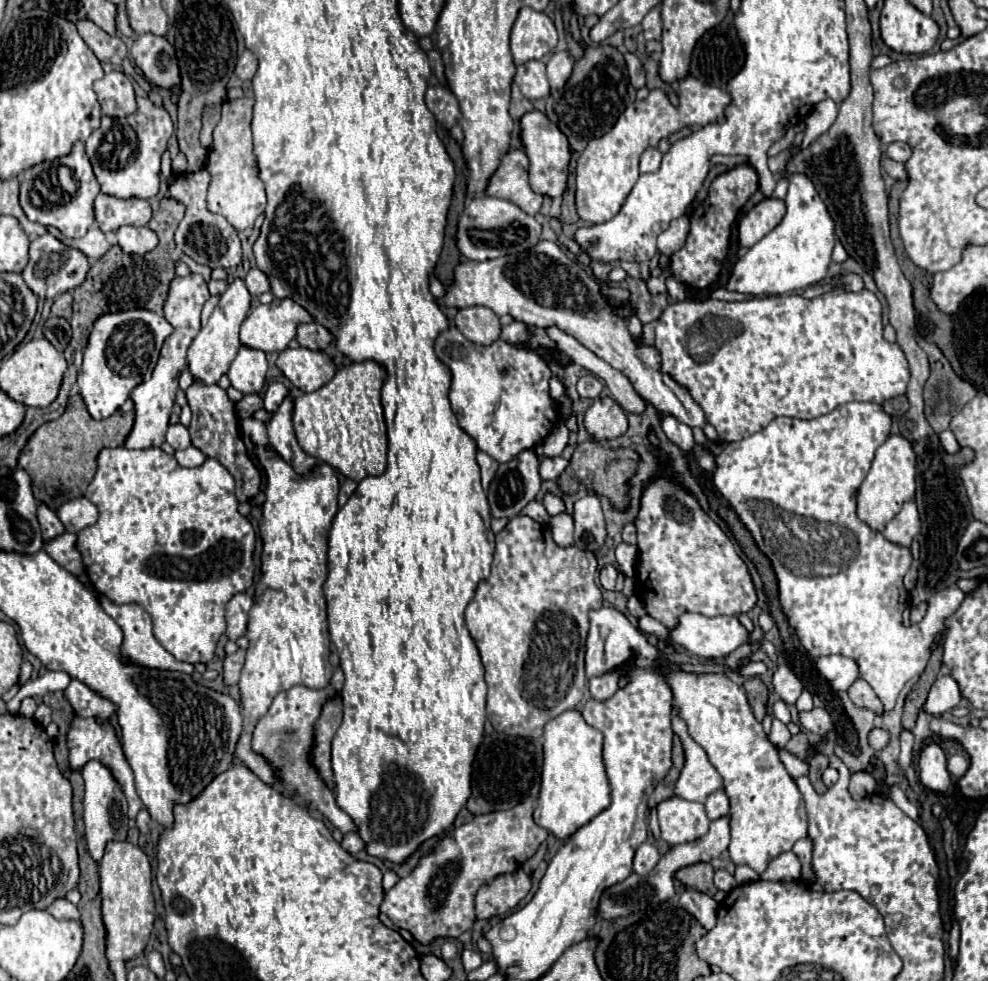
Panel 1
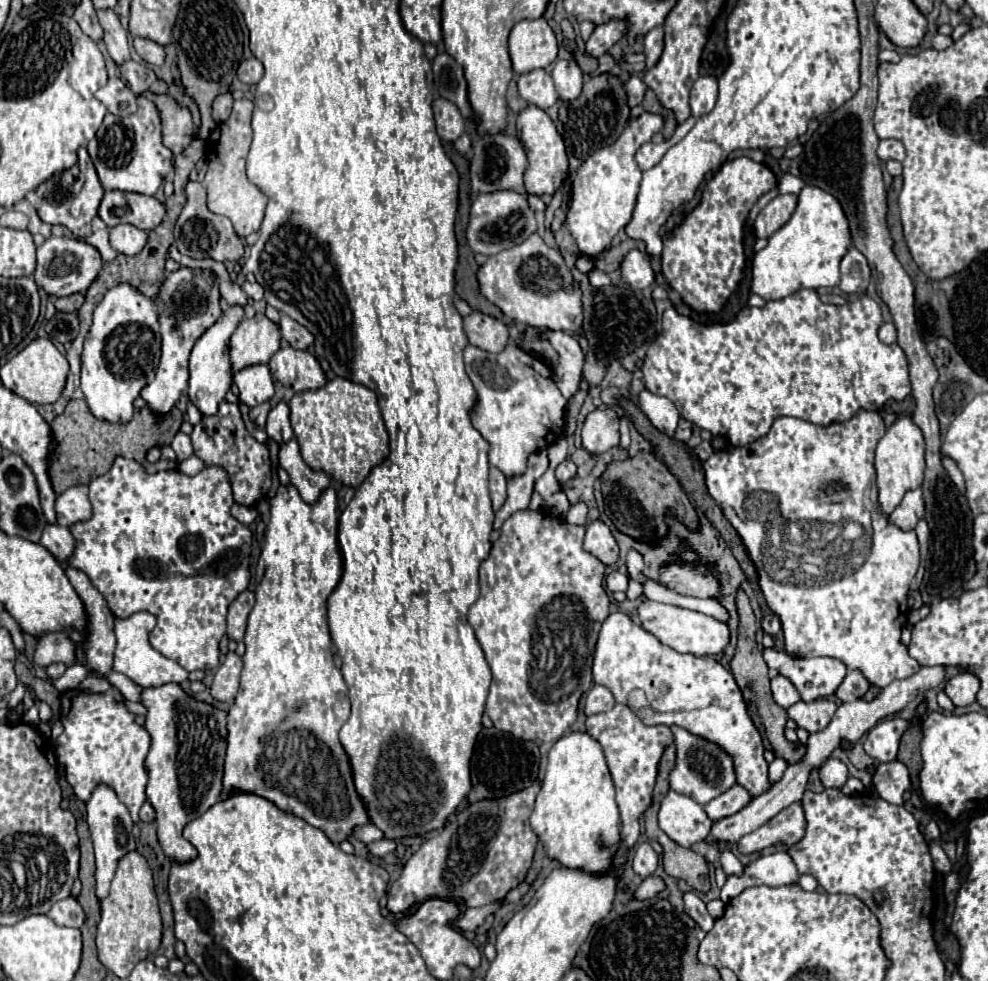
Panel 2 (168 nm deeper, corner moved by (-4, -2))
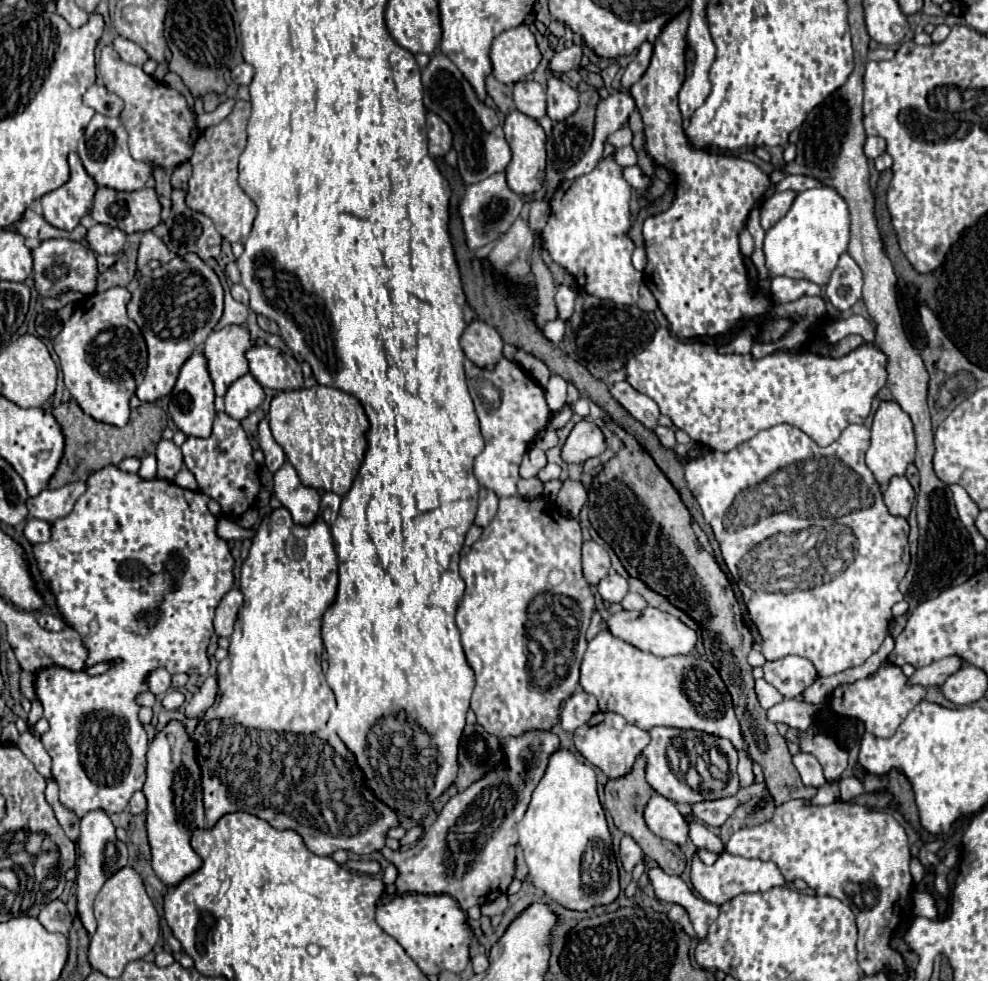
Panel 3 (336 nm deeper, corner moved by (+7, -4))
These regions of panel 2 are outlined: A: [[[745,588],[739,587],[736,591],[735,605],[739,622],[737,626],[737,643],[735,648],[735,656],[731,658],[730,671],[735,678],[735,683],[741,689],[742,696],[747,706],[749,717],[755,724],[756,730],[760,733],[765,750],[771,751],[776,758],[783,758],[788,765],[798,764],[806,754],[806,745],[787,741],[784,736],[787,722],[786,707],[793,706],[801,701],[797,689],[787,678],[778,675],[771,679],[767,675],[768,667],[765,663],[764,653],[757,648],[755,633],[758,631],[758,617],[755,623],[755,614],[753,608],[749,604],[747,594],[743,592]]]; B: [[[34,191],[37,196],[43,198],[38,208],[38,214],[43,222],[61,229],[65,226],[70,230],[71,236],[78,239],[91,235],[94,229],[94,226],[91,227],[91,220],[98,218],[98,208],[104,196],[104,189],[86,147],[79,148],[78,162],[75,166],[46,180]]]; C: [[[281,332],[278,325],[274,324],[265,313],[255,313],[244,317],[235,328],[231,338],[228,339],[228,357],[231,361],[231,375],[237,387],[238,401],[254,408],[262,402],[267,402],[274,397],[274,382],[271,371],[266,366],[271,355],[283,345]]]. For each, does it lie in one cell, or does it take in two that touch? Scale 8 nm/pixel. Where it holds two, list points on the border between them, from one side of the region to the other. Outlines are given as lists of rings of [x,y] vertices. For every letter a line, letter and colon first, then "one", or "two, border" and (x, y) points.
A: two, border (770, 680), (771, 696), (784, 708)
B: one
C: two, border (265, 365), (257, 363), (243, 367), (233, 376)

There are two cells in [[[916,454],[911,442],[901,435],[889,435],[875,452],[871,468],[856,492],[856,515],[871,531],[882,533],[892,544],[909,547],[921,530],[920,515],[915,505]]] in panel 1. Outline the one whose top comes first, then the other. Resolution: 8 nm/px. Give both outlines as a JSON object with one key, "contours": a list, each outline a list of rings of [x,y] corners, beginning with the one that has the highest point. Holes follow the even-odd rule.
{"contours":[[[[889,435],[875,452],[871,468],[856,492],[856,515],[871,531],[883,533],[906,502],[914,501],[916,495],[916,454],[911,442],[901,435]]],[[[915,501],[906,502],[903,509],[895,515],[883,530],[882,536],[892,544],[900,547],[909,547],[911,542],[918,537],[921,530],[920,515]]]]}

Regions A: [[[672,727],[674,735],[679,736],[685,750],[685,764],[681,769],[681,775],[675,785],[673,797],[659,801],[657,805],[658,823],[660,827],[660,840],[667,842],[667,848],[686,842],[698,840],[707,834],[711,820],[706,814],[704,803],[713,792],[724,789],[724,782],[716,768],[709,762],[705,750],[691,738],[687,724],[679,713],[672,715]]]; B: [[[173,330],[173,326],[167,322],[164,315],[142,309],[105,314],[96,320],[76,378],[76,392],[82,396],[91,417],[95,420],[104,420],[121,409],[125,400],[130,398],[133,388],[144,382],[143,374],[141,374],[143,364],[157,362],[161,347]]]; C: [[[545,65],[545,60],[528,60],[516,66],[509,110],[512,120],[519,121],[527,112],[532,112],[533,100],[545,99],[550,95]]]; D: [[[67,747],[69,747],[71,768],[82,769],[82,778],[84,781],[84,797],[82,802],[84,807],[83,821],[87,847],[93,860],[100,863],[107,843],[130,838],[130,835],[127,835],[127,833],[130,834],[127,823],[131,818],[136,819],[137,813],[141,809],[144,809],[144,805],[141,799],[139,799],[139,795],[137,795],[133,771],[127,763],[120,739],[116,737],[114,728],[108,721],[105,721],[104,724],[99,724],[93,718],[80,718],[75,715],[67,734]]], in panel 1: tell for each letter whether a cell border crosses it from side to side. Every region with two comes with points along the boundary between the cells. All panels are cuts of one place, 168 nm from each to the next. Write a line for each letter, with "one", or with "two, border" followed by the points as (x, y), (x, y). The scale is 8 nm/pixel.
A: two, border (673, 795), (688, 799), (703, 803)
B: one
C: two, border (512, 83), (521, 92), (531, 101)
D: two, border (82, 768), (93, 758), (101, 760), (109, 768), (121, 785), (127, 803), (128, 819)

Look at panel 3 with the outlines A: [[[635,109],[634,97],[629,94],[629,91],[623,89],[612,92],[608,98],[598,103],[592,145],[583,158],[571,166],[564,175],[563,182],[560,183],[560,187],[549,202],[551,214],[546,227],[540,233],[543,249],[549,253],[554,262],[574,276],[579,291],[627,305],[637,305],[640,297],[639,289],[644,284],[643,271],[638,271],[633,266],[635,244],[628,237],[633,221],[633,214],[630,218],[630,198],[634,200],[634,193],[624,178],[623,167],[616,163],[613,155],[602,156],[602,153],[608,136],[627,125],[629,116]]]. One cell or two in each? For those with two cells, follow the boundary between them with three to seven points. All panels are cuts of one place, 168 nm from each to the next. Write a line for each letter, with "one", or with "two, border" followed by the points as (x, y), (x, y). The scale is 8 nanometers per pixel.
A: two, border (603, 156), (587, 173), (563, 181)

